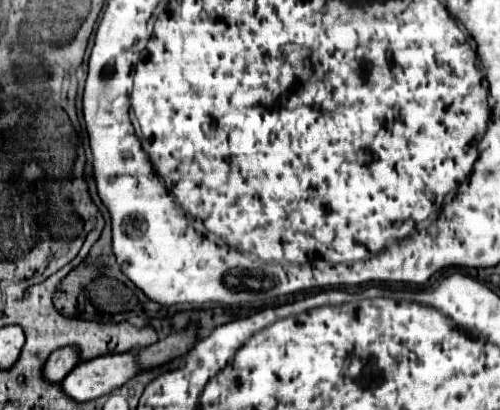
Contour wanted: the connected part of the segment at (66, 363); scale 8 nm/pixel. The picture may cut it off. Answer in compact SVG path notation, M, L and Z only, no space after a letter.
M64 346L58 348L50 354L50 358L46 360L44 366L44 376L50 382L60 382L62 378L66 378L66 374L70 374L70 370L76 366L76 362L80 362L82 358L78 356L78 346Z

